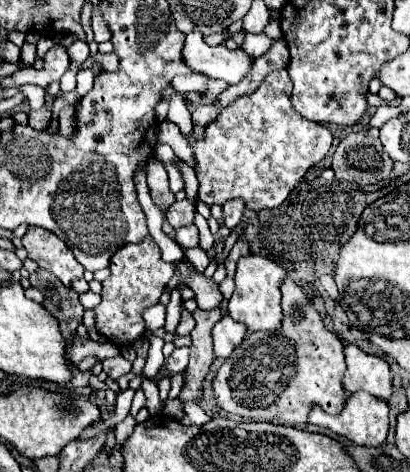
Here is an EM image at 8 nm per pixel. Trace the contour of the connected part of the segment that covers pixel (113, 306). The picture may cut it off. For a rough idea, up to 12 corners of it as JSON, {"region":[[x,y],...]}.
{"region":[[151,235],[121,247],[93,307],[115,345],[143,335],[143,311],[173,277]]}

